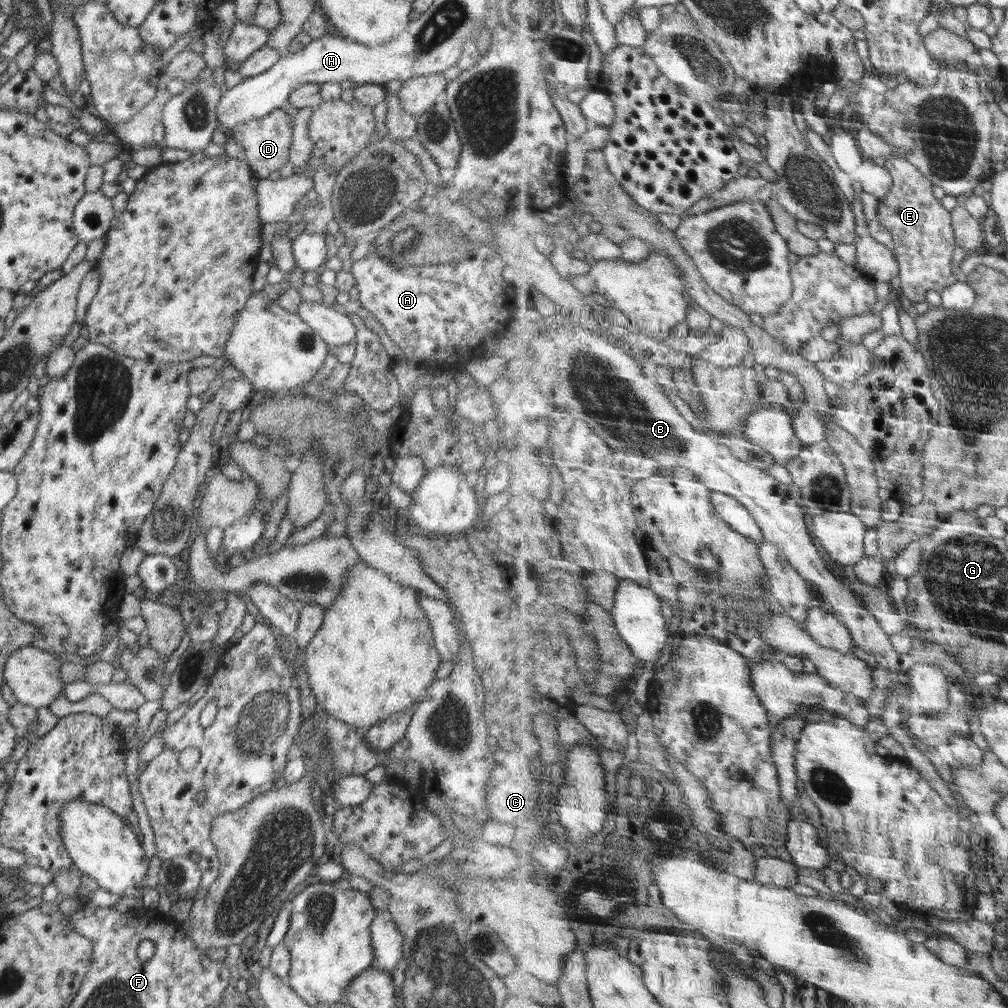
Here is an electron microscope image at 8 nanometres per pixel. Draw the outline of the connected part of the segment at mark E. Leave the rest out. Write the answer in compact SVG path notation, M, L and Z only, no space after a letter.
M890 157L885 167L895 176L895 186L881 199L880 223L893 234L894 242L892 249L896 253L901 264L901 273L898 282L911 304L917 302L928 302L930 290L939 290L941 293L945 288L958 282L958 276L954 274L954 252L956 252L957 238L952 211L946 210L940 199L934 196L934 183L911 161L904 157Z

